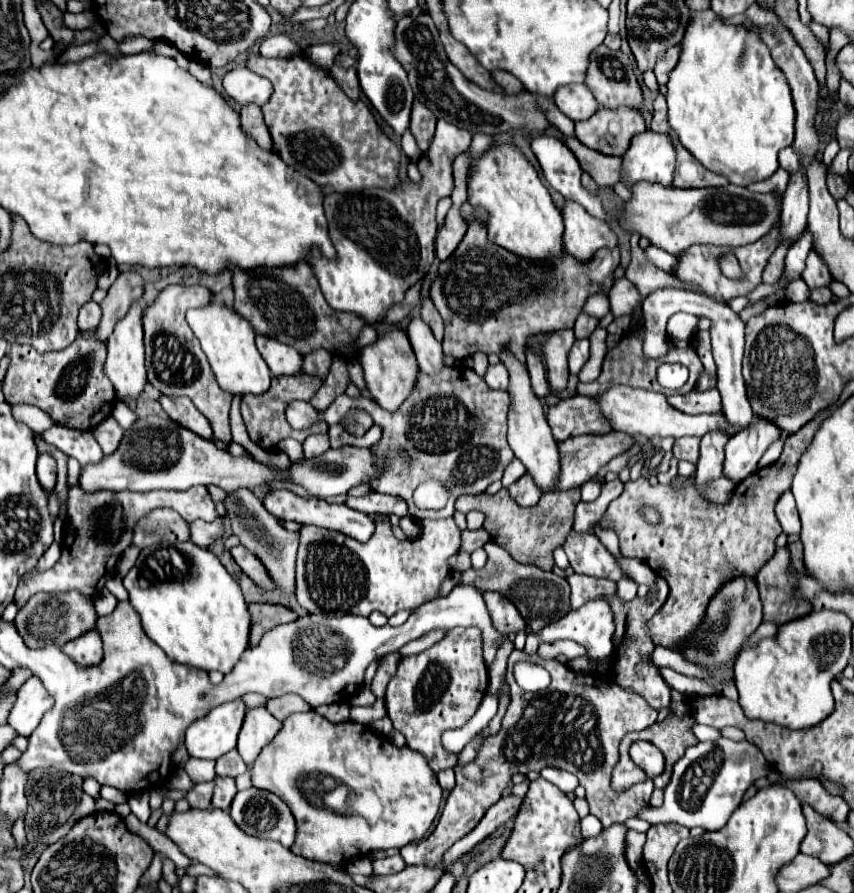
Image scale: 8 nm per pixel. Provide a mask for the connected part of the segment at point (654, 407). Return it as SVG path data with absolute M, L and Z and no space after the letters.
M610 385L604 393L600 393L596 397L598 405L600 405L600 413L604 415L604 419L608 419L608 423L612 425L614 431L624 431L630 435L644 435L644 437L684 437L684 435L696 435L702 437L708 431L714 429L722 429L728 435L734 435L740 431L740 427L732 427L726 417L718 417L718 415L686 415L676 411L672 405L668 405L666 395L656 393L656 391L648 391L648 389L634 389L634 387L624 387L624 385Z

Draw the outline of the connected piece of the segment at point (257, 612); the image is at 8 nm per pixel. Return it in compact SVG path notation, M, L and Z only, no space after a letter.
M252 603L252 605L248 605L248 611L252 615L252 627L250 627L250 643L248 643L248 647L254 647L268 629L298 619L290 609L286 609L282 605Z

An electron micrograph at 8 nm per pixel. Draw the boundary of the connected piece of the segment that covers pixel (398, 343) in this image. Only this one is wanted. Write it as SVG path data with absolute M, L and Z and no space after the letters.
M396 327L382 333L376 343L360 349L358 361L362 363L364 381L374 401L386 411L396 411L404 403L404 399L410 395L416 375L418 375L418 363L416 363L416 357L412 353L406 333Z

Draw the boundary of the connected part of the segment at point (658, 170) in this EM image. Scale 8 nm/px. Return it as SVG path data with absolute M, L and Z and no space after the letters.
M644 131L632 137L628 153L622 155L620 181L626 187L636 185L638 181L660 183L668 187L672 183L676 151L668 135Z

